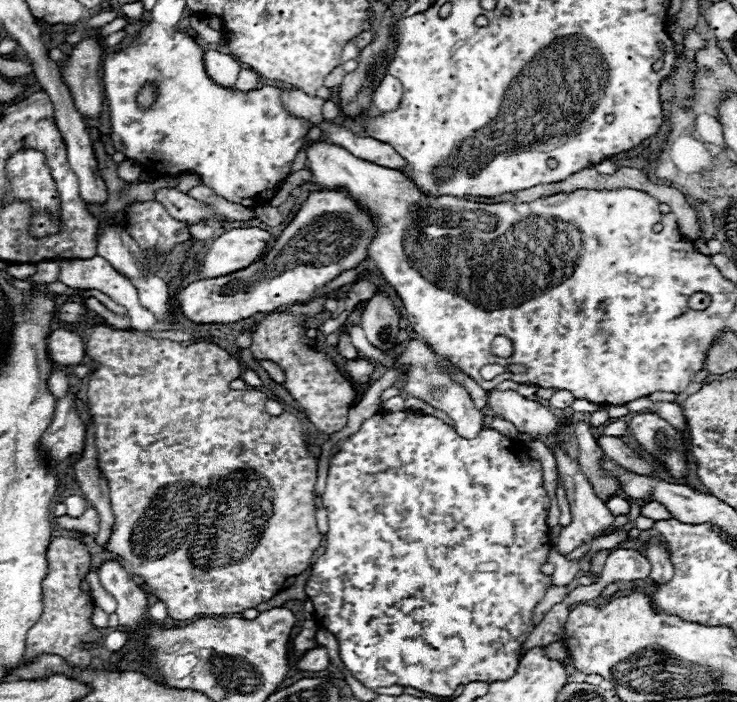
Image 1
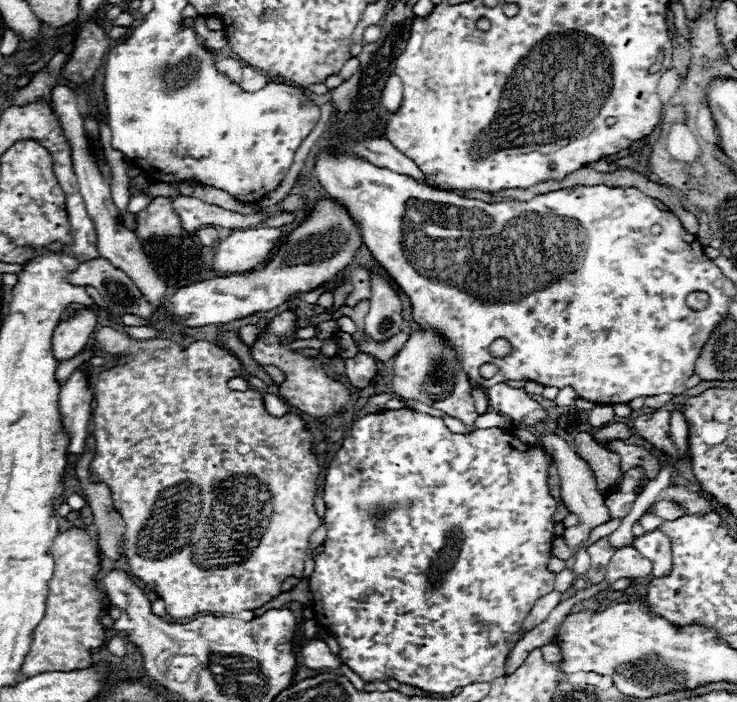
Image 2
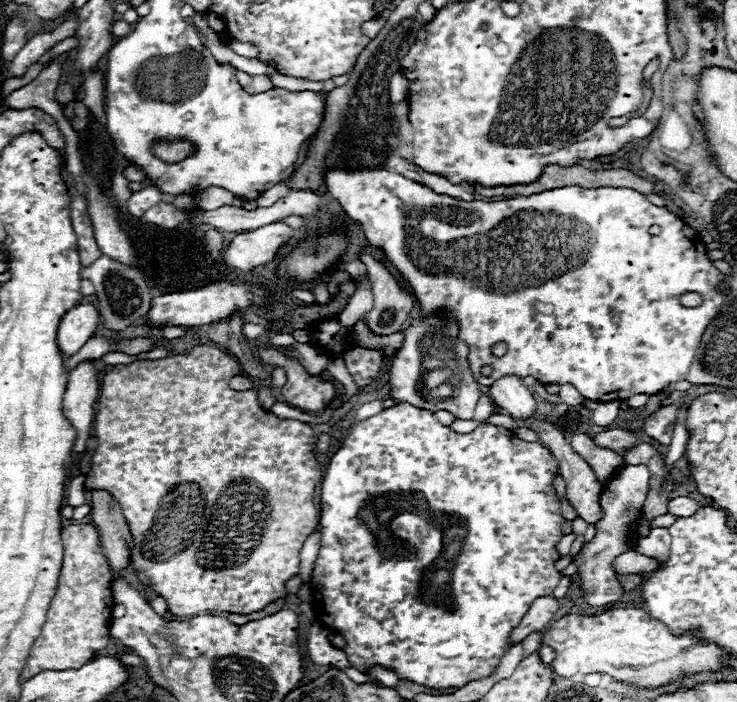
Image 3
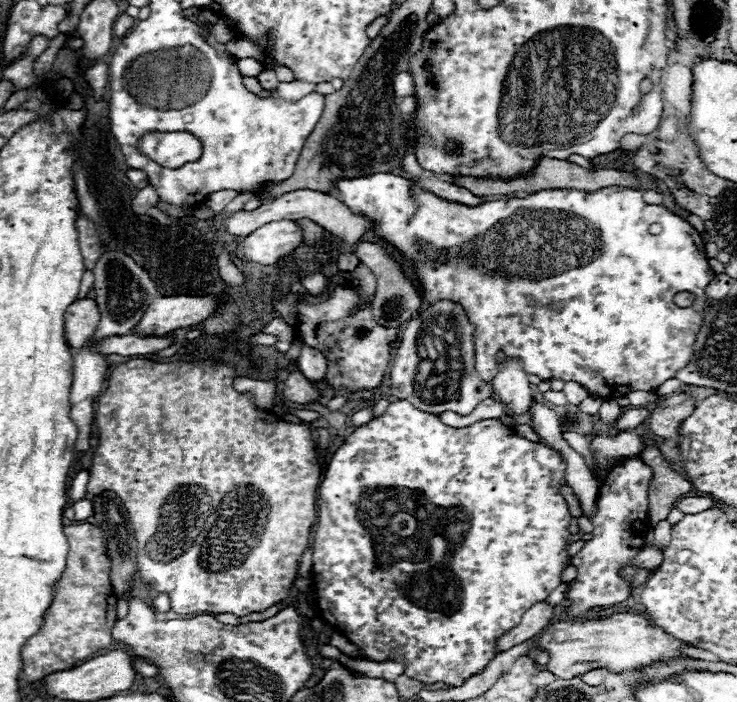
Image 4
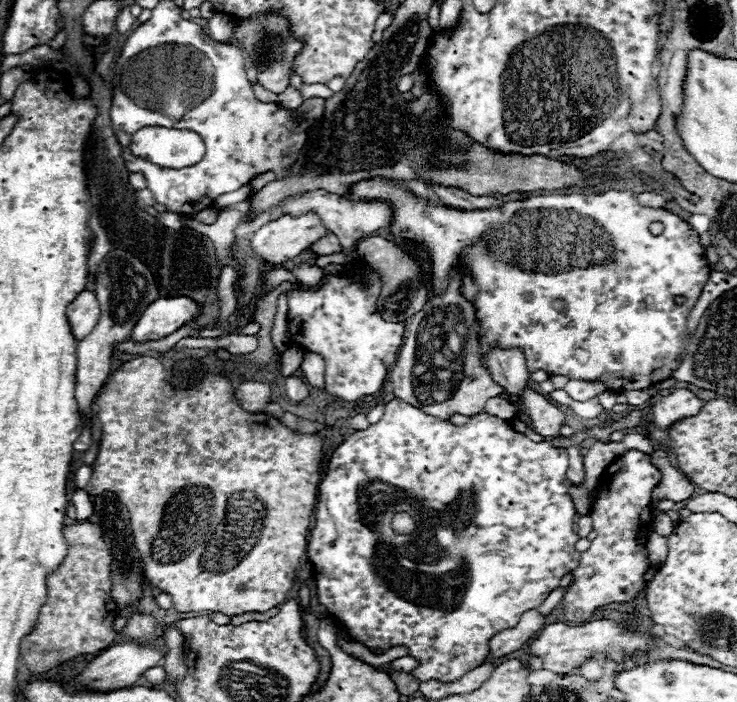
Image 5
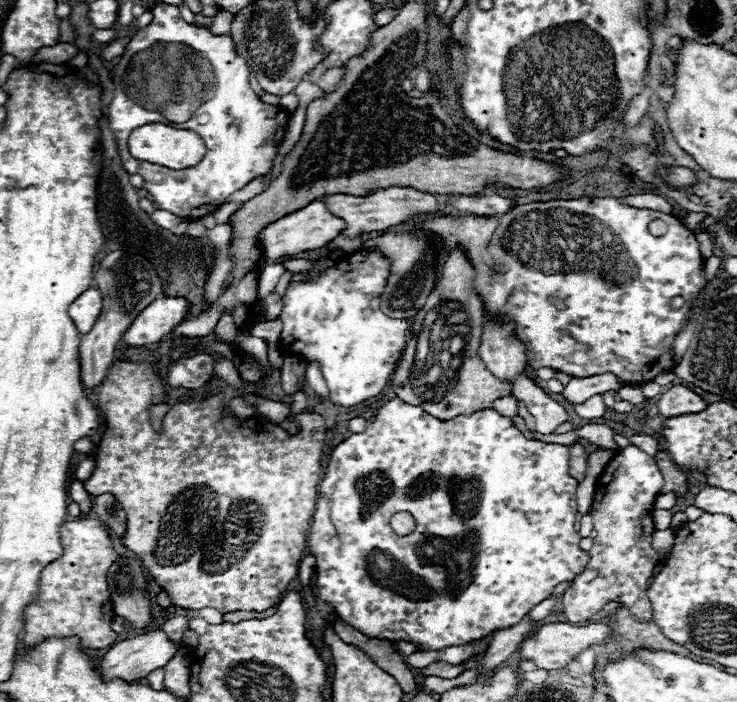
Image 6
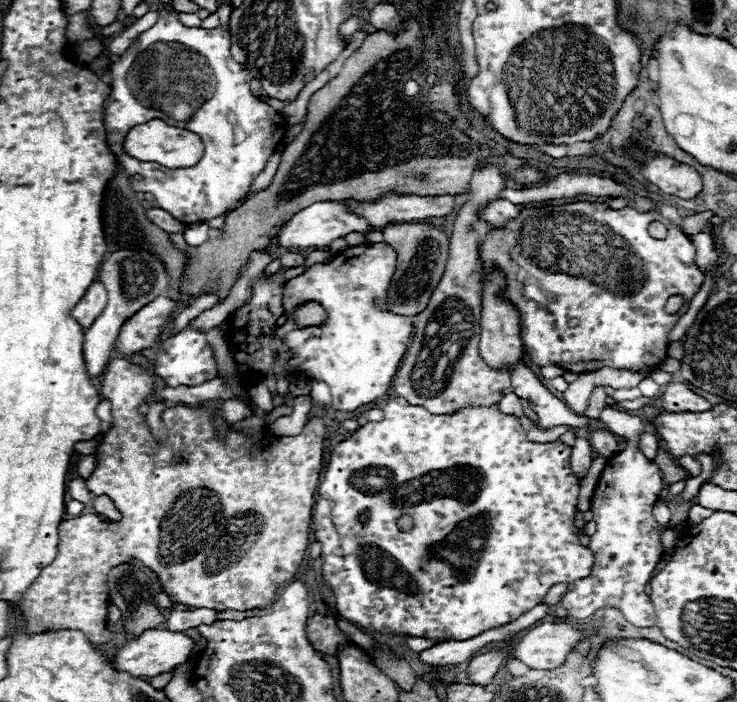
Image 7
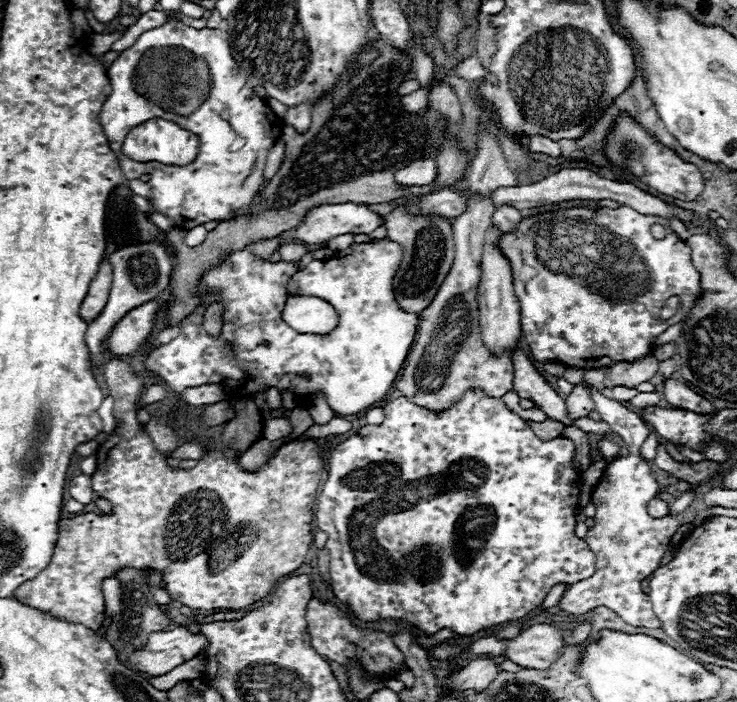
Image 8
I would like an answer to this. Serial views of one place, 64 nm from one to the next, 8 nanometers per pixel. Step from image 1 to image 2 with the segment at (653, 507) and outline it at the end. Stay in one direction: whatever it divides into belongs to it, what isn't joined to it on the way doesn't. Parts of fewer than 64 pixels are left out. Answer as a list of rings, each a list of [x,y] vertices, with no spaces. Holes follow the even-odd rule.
[[[660,500],[654,504],[654,508],[648,510],[650,514],[656,514],[660,518],[666,518],[666,520],[676,520],[680,516],[686,514],[686,508],[682,504],[676,504],[676,502],[668,502],[668,500]]]

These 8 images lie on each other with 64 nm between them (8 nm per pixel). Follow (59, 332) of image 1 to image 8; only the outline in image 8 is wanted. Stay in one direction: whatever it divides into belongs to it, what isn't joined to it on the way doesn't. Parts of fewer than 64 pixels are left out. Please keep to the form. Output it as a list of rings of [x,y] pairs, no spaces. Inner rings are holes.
[[[104,256],[104,260],[100,262],[100,270],[94,276],[94,280],[90,282],[88,294],[80,306],[80,316],[86,322],[92,322],[104,308],[104,304],[108,302],[108,294],[110,294],[110,284],[112,284],[112,266],[108,262],[108,258]]]

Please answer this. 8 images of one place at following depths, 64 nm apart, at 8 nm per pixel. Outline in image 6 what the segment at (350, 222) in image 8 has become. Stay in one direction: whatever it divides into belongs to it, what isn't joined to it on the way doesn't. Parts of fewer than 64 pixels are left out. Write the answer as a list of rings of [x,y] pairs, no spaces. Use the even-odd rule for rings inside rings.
[[[312,202],[306,208],[288,214],[276,222],[272,222],[262,234],[260,234],[260,242],[264,248],[264,256],[272,262],[278,262],[282,258],[290,258],[296,256],[300,252],[308,252],[308,250],[316,250],[322,248],[324,244],[328,244],[330,240],[334,240],[336,236],[340,236],[340,232],[346,228],[346,222],[338,216],[334,216],[332,212],[328,212],[324,202]]]

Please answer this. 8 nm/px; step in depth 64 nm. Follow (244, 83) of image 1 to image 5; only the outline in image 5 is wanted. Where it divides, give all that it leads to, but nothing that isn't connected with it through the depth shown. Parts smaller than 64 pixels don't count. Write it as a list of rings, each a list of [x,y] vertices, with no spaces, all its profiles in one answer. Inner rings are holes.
[[[256,14],[248,20],[238,20],[234,28],[234,40],[242,46],[246,58],[252,66],[258,68],[258,84],[266,90],[280,94],[290,86],[290,76],[294,74],[292,62],[298,52],[304,48],[304,42],[294,40],[290,34],[290,22],[284,16],[276,14]]]

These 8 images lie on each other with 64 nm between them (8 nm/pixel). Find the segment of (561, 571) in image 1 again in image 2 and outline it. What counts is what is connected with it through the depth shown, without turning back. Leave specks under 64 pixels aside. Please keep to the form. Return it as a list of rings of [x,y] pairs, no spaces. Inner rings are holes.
[[[562,570],[558,576],[556,576],[556,590],[558,592],[566,592],[574,582],[574,574],[572,570]]]

